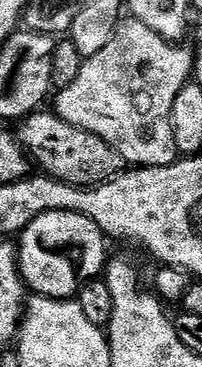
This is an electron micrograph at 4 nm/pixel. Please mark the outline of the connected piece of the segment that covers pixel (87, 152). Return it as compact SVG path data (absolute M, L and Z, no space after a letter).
M37 110L19 121L18 139L33 161L40 163L39 171L53 180L73 184L76 188L94 188L104 184L121 171L119 154L109 144L102 142L98 134L90 134L78 126L70 126L55 111Z

